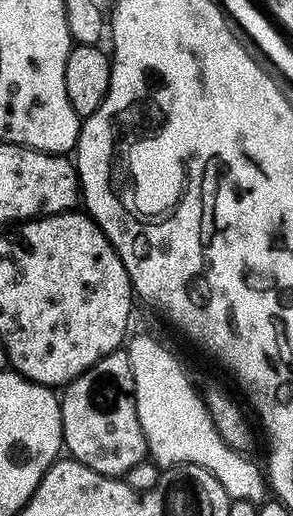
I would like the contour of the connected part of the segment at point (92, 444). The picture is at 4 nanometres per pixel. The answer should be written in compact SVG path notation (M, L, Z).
M117 350L103 356L97 364L63 385L60 413L67 455L98 474L123 478L149 455L136 413L134 374L130 370L127 351Z

